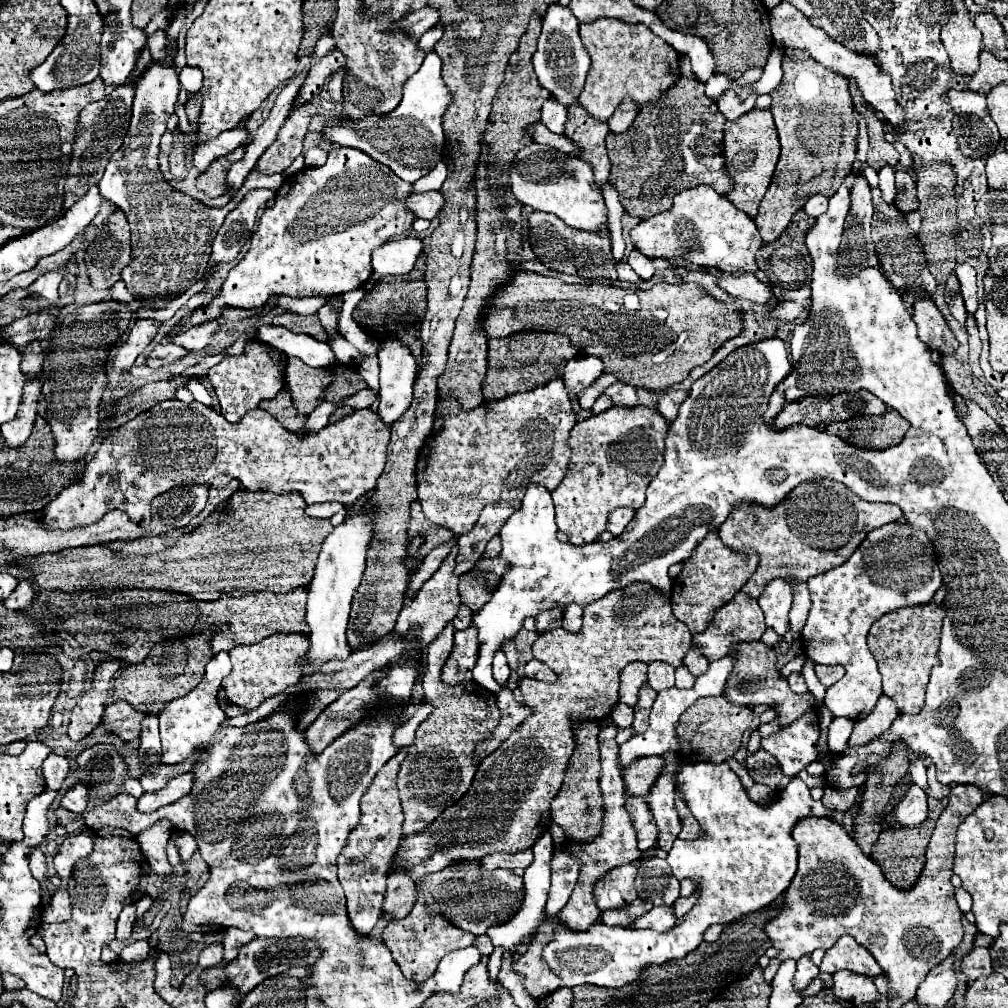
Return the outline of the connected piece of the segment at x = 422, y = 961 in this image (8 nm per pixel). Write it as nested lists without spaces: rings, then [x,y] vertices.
[[[418,897],[412,911],[408,913],[408,917],[404,917],[400,921],[394,919],[394,921],[388,923],[388,927],[382,933],[382,939],[386,947],[390,949],[394,961],[398,963],[400,971],[408,979],[422,983],[422,981],[426,981],[434,975],[434,971],[436,971],[436,967],[438,967],[438,963],[442,961],[444,955],[448,955],[450,951],[472,945],[474,935],[468,933],[468,931],[456,929],[452,923],[444,921],[442,917],[430,919],[428,913],[424,913],[424,899]]]

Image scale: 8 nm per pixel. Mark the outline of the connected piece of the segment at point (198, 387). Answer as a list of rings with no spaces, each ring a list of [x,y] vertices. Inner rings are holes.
[[[192,377],[190,381],[188,381],[188,391],[194,395],[194,399],[198,401],[198,403],[204,403],[204,405],[212,405],[212,395],[206,391],[206,387],[196,379],[196,377]]]

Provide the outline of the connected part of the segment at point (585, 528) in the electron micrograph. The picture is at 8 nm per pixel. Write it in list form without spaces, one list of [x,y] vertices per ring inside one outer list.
[[[638,405],[638,409],[610,407],[572,427],[568,437],[572,471],[552,493],[558,529],[570,537],[570,543],[584,545],[596,541],[606,531],[610,511],[616,507],[638,509],[644,503],[646,487],[664,463],[666,433],[664,417],[644,405]]]

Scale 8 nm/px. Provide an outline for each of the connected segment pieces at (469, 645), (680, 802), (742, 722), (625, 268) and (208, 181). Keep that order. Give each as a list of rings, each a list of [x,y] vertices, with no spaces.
[[[470,625],[464,631],[454,633],[454,649],[442,669],[442,677],[446,683],[462,683],[462,681],[472,681],[472,667],[478,661],[478,633],[474,625]]]
[[[676,791],[676,811],[678,811],[678,817],[680,817],[680,823],[682,824],[682,830],[679,833],[678,837],[684,840],[694,840],[700,836],[700,825],[698,821],[694,819],[694,815],[690,813],[686,801],[680,797],[680,793]]]
[[[702,697],[692,707],[688,707],[676,725],[676,735],[680,737],[680,759],[688,763],[706,761],[706,763],[724,763],[728,757],[732,757],[742,743],[744,731],[752,723],[752,709],[730,703],[728,697]]]
[[[616,261],[616,273],[618,273],[620,281],[628,281],[628,283],[640,281],[640,277],[630,269],[630,265],[626,261]]]
[[[234,149],[230,151],[228,155],[224,157],[218,157],[212,161],[212,165],[196,179],[196,187],[210,195],[210,197],[218,197],[218,195],[224,195],[226,191],[226,185],[224,185],[224,177],[226,177],[226,171],[230,169],[230,165],[234,161],[238,161],[244,153],[240,153],[240,149]]]

